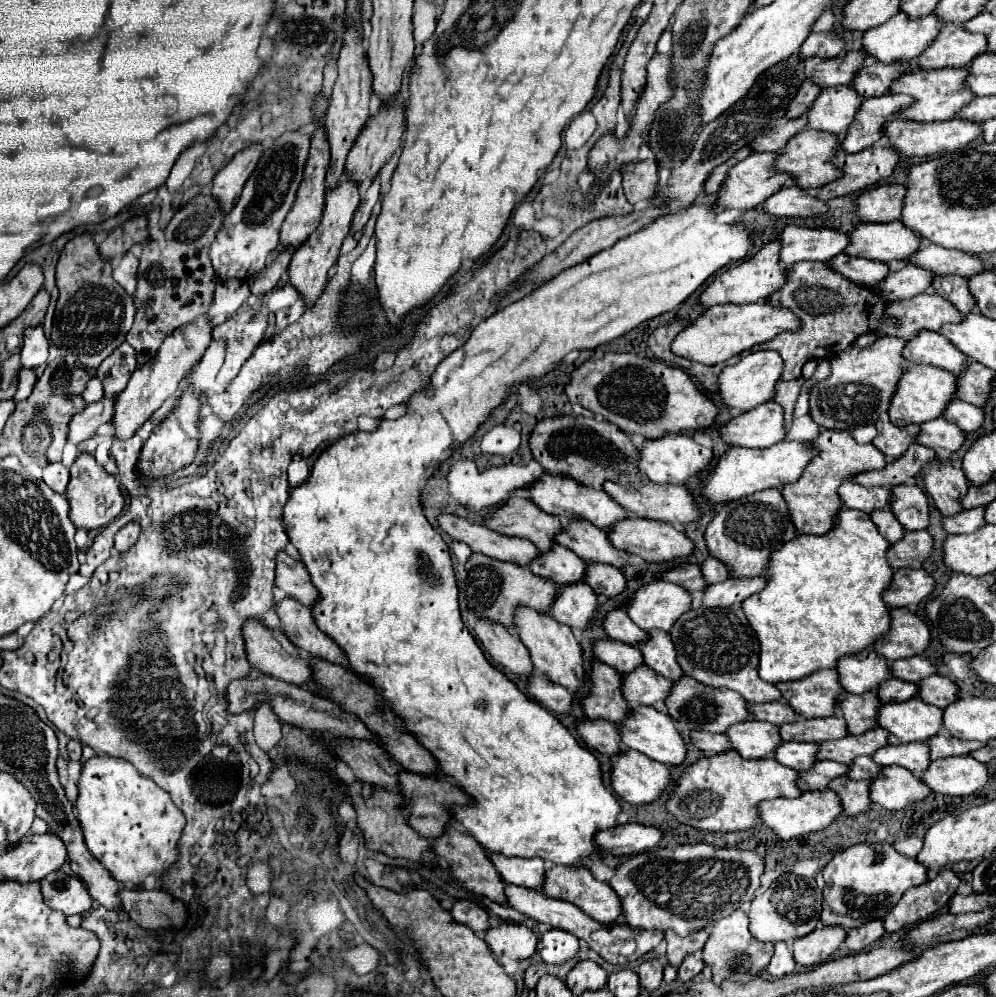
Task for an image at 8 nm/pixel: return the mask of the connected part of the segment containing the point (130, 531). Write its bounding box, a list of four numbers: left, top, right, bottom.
[116,520,140,552]

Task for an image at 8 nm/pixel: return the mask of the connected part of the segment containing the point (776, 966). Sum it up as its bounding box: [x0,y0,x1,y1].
[766,942,796,978]

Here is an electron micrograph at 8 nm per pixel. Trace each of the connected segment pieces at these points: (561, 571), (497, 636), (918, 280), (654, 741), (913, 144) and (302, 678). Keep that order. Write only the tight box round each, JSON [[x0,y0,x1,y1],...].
[[528,544,584,586],[474,618,534,676],[872,266,934,302],[618,706,686,764],[882,118,980,158],[242,618,310,684]]

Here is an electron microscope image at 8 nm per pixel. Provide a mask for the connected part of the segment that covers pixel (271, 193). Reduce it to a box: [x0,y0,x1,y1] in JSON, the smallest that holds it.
[210,132,310,280]

